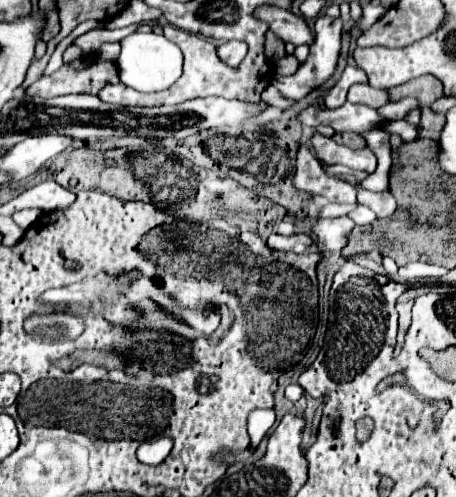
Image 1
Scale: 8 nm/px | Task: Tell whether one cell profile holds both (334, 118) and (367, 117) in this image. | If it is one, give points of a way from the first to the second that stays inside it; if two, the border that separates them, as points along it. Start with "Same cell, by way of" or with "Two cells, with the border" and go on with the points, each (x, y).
Same cell, by way of (351, 115)

